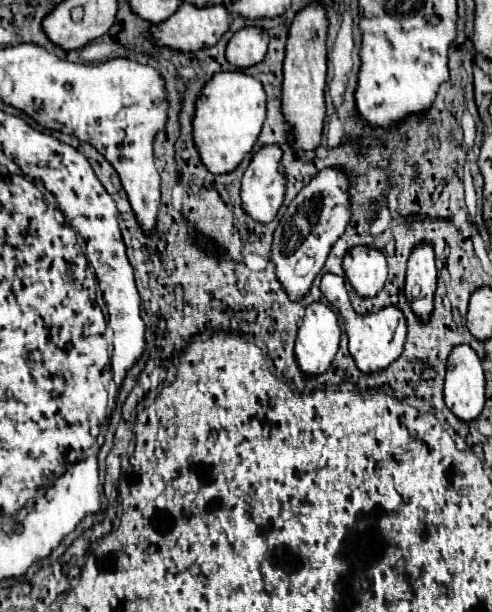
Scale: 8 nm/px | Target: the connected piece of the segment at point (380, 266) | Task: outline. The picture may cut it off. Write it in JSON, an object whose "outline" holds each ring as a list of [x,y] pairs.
{"outline":[[[367,245],[353,247],[343,261],[343,269],[353,289],[361,297],[375,297],[387,281],[387,259],[383,251]]]}

